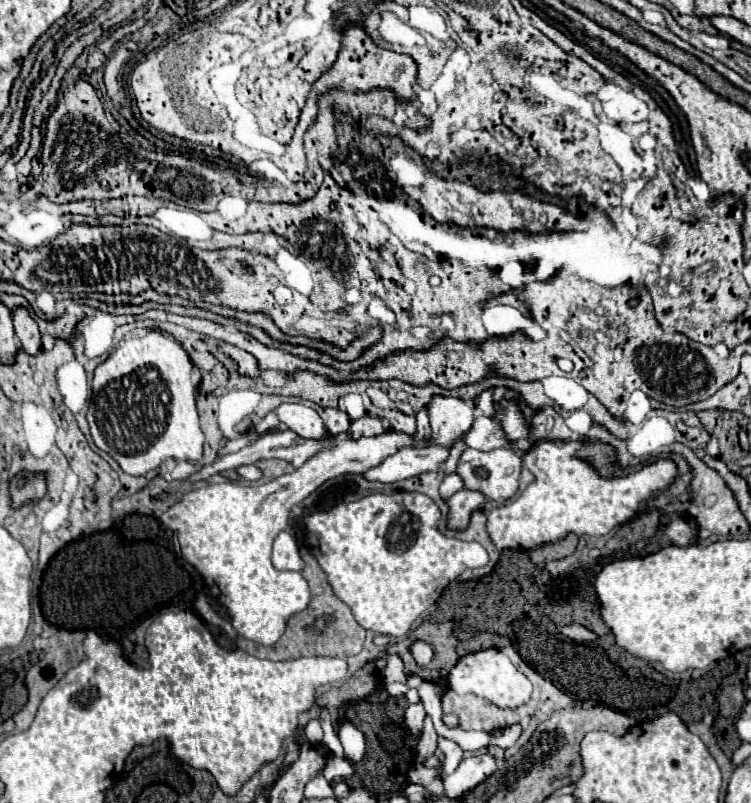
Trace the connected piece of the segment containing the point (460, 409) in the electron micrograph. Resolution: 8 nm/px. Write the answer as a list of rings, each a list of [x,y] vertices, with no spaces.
[[[437,395],[427,407],[433,429],[433,443],[451,449],[457,441],[465,439],[475,421],[475,407],[455,397]]]

